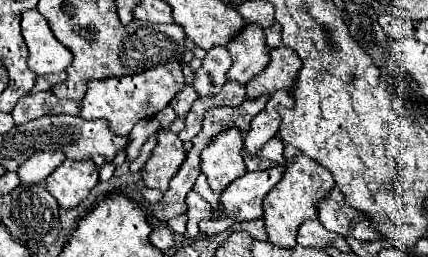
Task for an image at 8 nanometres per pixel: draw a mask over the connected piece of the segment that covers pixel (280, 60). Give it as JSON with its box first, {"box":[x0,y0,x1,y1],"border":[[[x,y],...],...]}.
{"box":[246,46,302,98],"border":[[[280,46],[270,50],[270,64],[246,84],[246,98],[258,98],[264,94],[272,94],[276,90],[292,90],[298,70],[302,68],[302,60],[292,48]]]}

